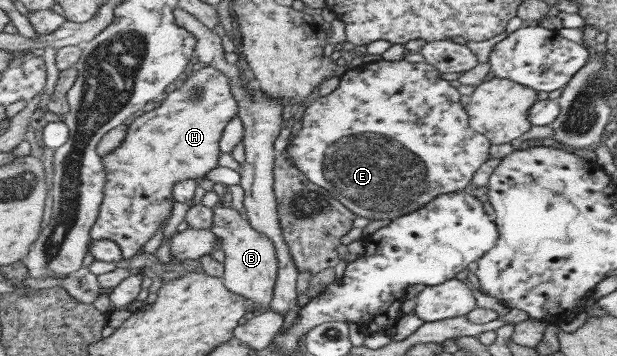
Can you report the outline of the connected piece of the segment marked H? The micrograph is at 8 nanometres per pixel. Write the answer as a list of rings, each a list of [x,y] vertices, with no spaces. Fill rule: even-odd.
[[[201,66],[178,89],[169,89],[158,100],[154,109],[135,116],[119,146],[107,156],[101,157],[105,182],[97,216],[89,228],[90,240],[112,240],[120,248],[123,259],[133,256],[153,236],[158,226],[169,218],[174,202],[172,186],[182,180],[202,177],[217,166],[221,154],[217,141],[223,127],[236,112],[236,103],[226,75],[210,66]]]

